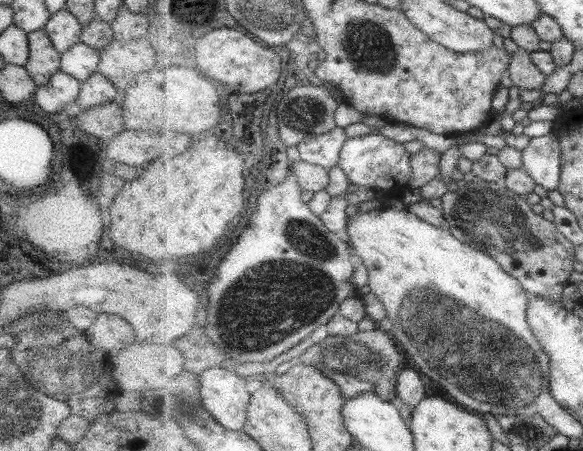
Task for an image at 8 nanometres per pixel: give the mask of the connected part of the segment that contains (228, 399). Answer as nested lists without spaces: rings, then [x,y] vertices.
[[[213,366],[199,375],[201,398],[204,408],[222,427],[230,431],[244,430],[249,416],[250,394],[253,388],[248,378],[242,377],[234,369]]]

